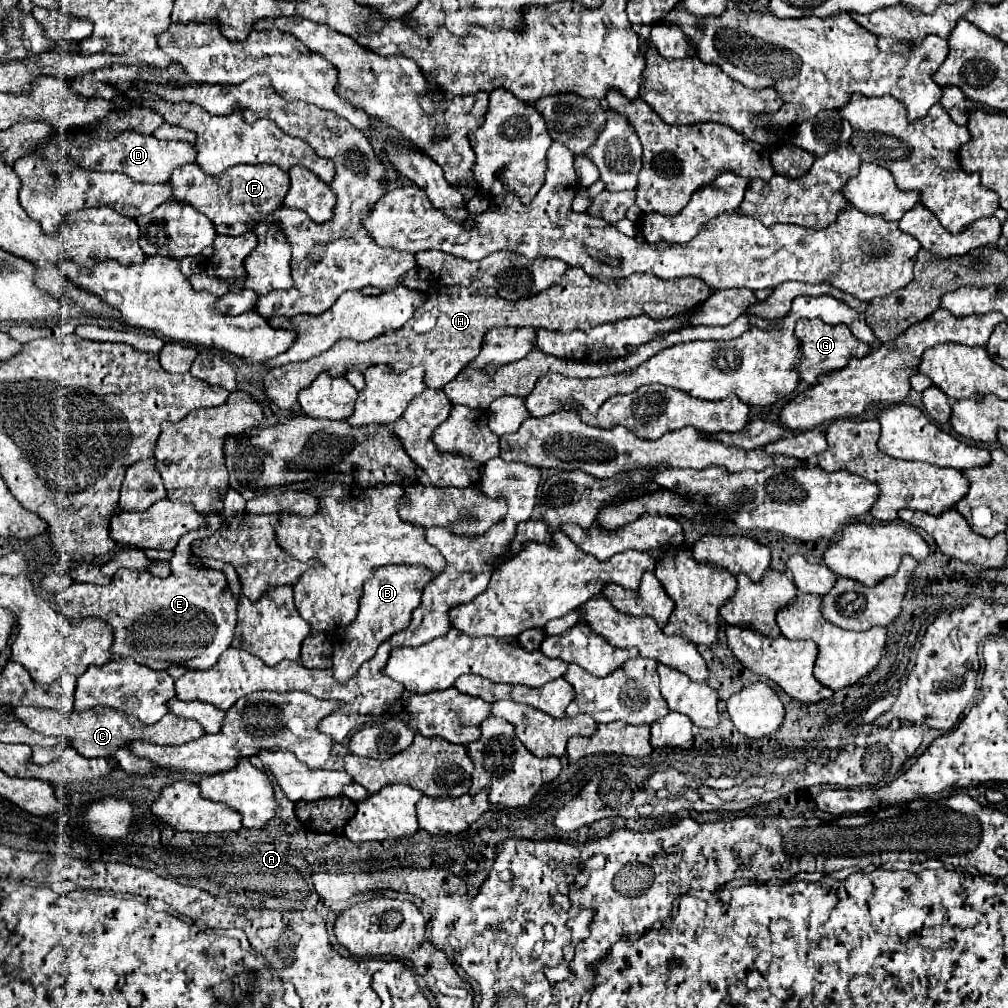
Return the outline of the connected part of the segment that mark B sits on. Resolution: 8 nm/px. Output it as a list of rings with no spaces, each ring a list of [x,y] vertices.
[[[389,565],[389,567],[375,569],[373,577],[365,583],[357,619],[345,629],[343,637],[337,639],[333,645],[335,651],[333,651],[331,669],[337,683],[345,685],[357,673],[357,669],[375,655],[377,647],[383,641],[387,641],[391,635],[407,627],[407,623],[411,621],[413,609],[419,607],[421,603],[421,591],[431,579],[433,577],[429,571],[425,571],[423,567],[413,567],[413,565]]]

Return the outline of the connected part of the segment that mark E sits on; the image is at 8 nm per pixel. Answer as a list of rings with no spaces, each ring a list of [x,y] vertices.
[[[207,515],[205,529],[191,531],[181,537],[179,545],[175,547],[173,555],[173,573],[167,579],[153,577],[147,571],[135,571],[135,569],[119,569],[113,577],[113,581],[105,587],[93,585],[93,583],[73,583],[69,589],[57,595],[59,611],[71,619],[71,623],[79,625],[83,617],[103,617],[109,627],[115,633],[115,643],[111,647],[111,653],[115,657],[129,657],[135,659],[141,665],[147,665],[151,669],[169,669],[173,665],[189,667],[189,669],[209,669],[217,663],[219,655],[231,645],[233,631],[237,623],[237,599],[233,597],[233,591],[227,583],[227,577],[219,569],[211,567],[193,567],[189,561],[189,545],[195,539],[209,537],[215,533],[221,525],[219,515]]]

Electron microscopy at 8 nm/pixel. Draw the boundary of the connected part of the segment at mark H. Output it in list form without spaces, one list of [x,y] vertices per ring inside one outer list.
[[[569,267],[565,271],[563,287],[549,287],[547,291],[543,291],[543,295],[533,295],[531,299],[521,299],[517,303],[497,297],[495,291],[483,287],[481,283],[471,283],[469,287],[433,285],[427,291],[429,303],[425,307],[437,307],[439,317],[437,325],[429,333],[415,333],[407,325],[399,331],[391,331],[367,343],[343,339],[323,355],[317,355],[309,361],[275,367],[265,375],[265,401],[275,403],[277,407],[293,409],[299,403],[299,391],[309,387],[319,373],[329,373],[331,377],[345,377],[347,371],[365,373],[373,365],[385,365],[397,375],[411,367],[423,367],[423,383],[431,389],[441,389],[443,385],[453,381],[469,361],[479,355],[483,335],[491,327],[533,327],[569,333],[575,329],[589,331],[595,325],[613,323],[637,315],[665,319],[685,313],[687,309],[707,301],[711,297],[711,291],[713,289],[709,289],[701,279],[695,277],[665,281],[651,273],[633,273],[629,277],[615,279],[615,283],[599,283],[599,279],[591,279],[581,267]]]

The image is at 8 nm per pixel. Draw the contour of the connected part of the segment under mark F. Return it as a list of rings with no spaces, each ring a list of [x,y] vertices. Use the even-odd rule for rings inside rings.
[[[191,163],[175,169],[169,183],[173,187],[173,199],[189,203],[207,215],[219,235],[243,235],[251,231],[251,219],[281,207],[289,191],[289,175],[277,165],[235,165],[223,175],[211,177],[203,173],[199,165]]]

